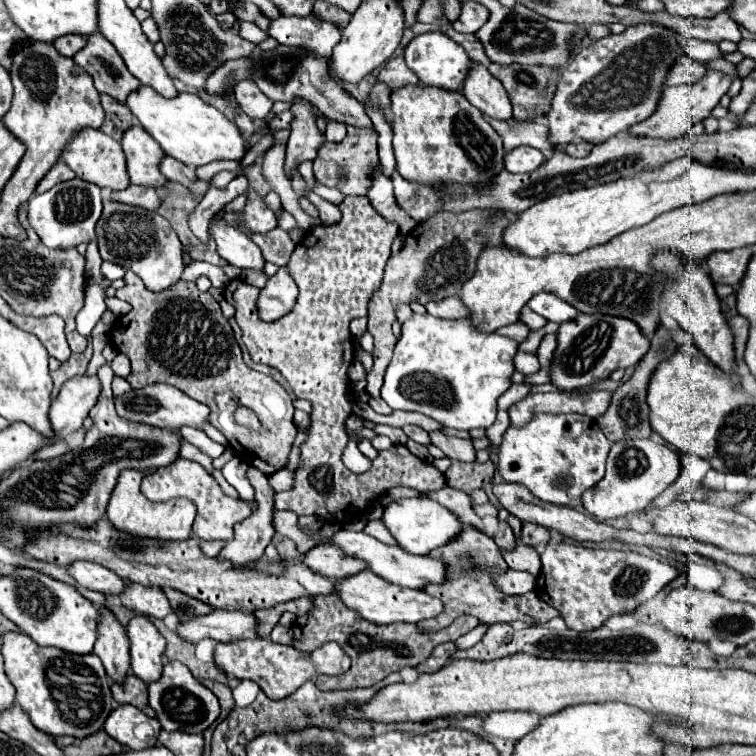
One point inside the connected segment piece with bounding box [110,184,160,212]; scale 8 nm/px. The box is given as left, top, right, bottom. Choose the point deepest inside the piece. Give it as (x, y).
(143, 196)

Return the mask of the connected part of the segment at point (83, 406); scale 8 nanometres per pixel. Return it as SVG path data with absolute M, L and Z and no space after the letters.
M82 374L64 382L58 398L50 406L50 422L56 438L64 438L82 428L82 422L98 400L100 390L98 376Z

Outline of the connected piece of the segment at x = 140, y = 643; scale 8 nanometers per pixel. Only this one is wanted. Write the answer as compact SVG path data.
M134 616L126 628L130 644L132 644L132 672L144 682L144 684L152 684L160 678L162 668L166 664L164 650L166 650L166 640L164 636L156 630L156 626L146 618L146 616Z

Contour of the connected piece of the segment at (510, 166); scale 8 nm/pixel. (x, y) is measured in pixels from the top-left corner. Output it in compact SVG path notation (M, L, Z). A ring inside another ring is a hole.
M520 146L520 148L514 148L512 152L506 154L504 158L504 164L506 164L506 170L516 174L516 172L534 172L536 168L540 168L542 164L546 162L544 154L536 148L528 148L528 146Z

